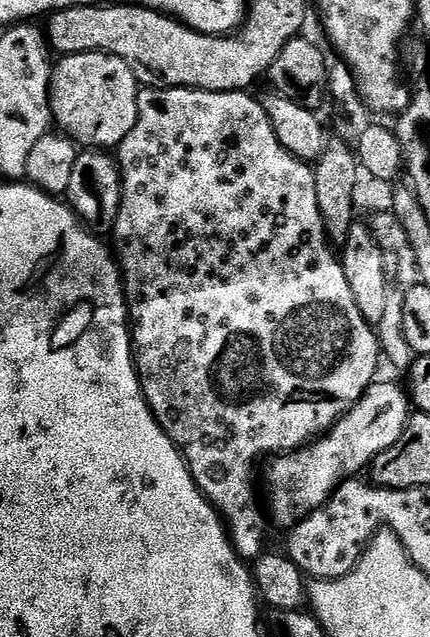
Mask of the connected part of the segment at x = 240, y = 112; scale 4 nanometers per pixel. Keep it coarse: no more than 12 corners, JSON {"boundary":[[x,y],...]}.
{"boundary":[[143,87],[112,233],[142,393],[238,555],[261,456],[375,383],[314,169]]}

